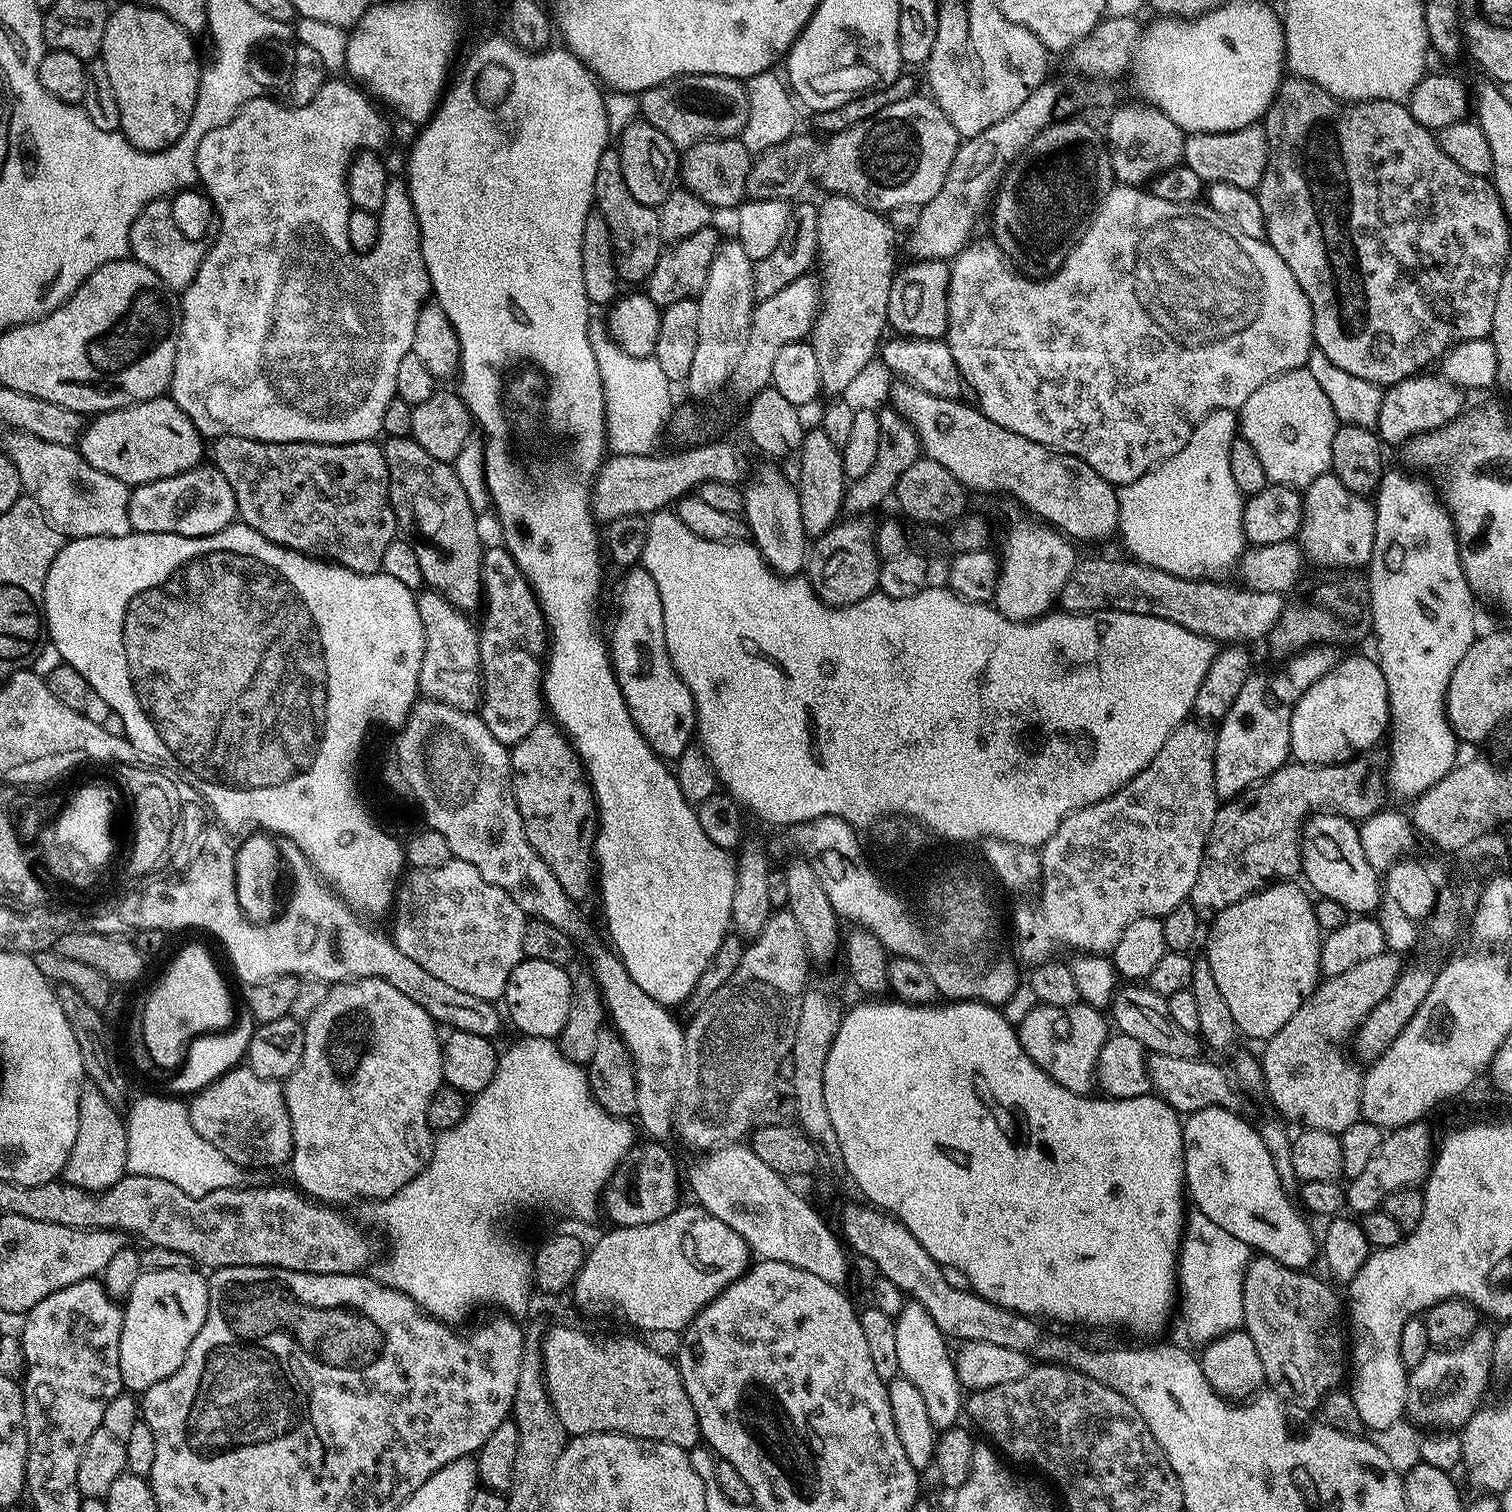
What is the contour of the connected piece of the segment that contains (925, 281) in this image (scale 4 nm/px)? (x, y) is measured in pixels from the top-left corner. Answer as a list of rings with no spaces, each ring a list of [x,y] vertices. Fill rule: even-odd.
[[[937,258],[934,260],[916,260],[915,262],[908,262],[904,269],[897,271],[892,278],[892,285],[890,286],[890,298],[888,299],[888,324],[893,333],[899,334],[904,338],[915,338],[917,340],[938,340],[948,335],[948,277],[950,275],[950,268],[947,263],[943,264],[943,259]]]

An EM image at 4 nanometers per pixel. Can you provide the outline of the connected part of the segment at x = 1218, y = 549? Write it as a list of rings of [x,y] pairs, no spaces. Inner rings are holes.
[[[1220,408],[1197,424],[1190,434],[1190,442],[1182,446],[1178,454],[1117,491],[1116,501],[1120,507],[1118,526],[1124,530],[1131,548],[1136,550],[1135,559],[1139,563],[1148,564],[1151,568],[1184,570],[1180,568],[1192,568],[1211,556],[1220,560],[1227,556],[1235,557],[1245,547],[1244,531],[1240,526],[1245,497],[1238,486],[1234,486],[1234,478],[1230,478],[1230,446],[1237,438],[1237,413],[1230,408]]]

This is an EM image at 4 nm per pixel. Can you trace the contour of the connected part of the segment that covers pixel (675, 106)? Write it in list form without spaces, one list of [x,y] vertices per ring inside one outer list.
[[[677,76],[639,93],[638,112],[658,126],[677,150],[687,150],[705,138],[736,138],[746,126],[750,102],[745,81],[732,76]]]

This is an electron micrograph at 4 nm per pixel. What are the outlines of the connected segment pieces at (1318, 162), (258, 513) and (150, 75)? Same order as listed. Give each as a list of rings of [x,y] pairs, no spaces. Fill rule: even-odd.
[[[1297,75],[1281,83],[1272,105],[1264,115],[1262,127],[1268,143],[1268,161],[1258,195],[1268,230],[1266,239],[1280,255],[1282,262],[1290,266],[1298,286],[1302,286],[1312,307],[1315,347],[1326,354],[1334,366],[1341,367],[1357,378],[1364,378],[1367,382],[1393,386],[1402,383],[1408,376],[1427,369],[1424,367],[1431,360],[1439,361],[1453,346],[1471,340],[1483,340],[1491,333],[1494,306],[1498,302],[1498,282],[1502,282],[1504,263],[1510,255],[1510,217],[1504,213],[1504,203],[1491,179],[1466,174],[1466,170],[1462,170],[1458,162],[1444,153],[1429,128],[1417,122],[1403,103],[1395,100],[1337,100],[1335,96],[1322,90],[1322,86]]]
[[[220,434],[216,445],[211,445],[210,460],[219,472],[224,475],[226,482],[230,482],[230,490],[234,490],[236,499],[236,510],[239,519],[249,524],[254,530],[265,536],[267,540],[273,540],[276,544],[282,544],[288,548],[297,550],[316,550],[312,548],[325,548],[328,552],[340,556],[345,552],[352,556],[351,567],[357,572],[370,573],[381,571],[380,563],[382,554],[386,554],[386,546],[390,546],[392,540],[397,539],[398,525],[396,515],[390,502],[390,470],[388,469],[388,458],[383,447],[379,443],[363,440],[362,442],[350,442],[349,444],[309,444],[306,440],[295,442],[273,442],[270,440],[251,440],[249,436],[234,436],[231,434]]]
[[[138,2],[124,4],[121,8],[113,7],[109,11],[106,34],[102,38],[98,59],[106,66],[106,74],[118,102],[119,131],[143,152],[160,152],[163,148],[168,148],[180,137],[182,130],[186,130],[190,114],[194,114],[202,63],[196,57],[192,40],[193,37],[182,26],[178,26],[178,22],[166,18],[166,14],[153,8],[143,8]]]

